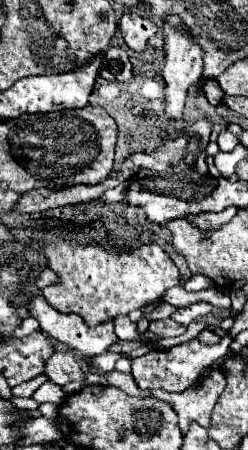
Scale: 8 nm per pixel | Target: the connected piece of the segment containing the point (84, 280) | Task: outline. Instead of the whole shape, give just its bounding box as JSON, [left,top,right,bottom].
[40,241,180,325]

